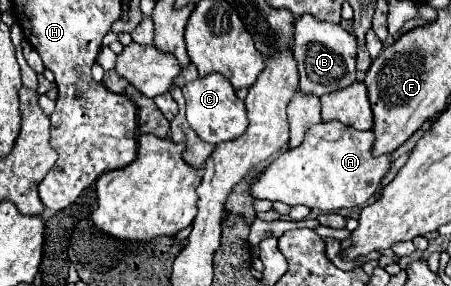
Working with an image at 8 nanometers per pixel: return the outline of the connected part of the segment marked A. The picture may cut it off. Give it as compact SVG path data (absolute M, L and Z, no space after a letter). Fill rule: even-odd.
M337 121L313 125L307 129L307 135L299 147L281 151L277 159L257 175L249 193L257 201L281 201L289 207L305 205L321 211L361 207L377 193L381 179L391 167L391 155L371 155L373 141L375 137L371 131L357 131Z

